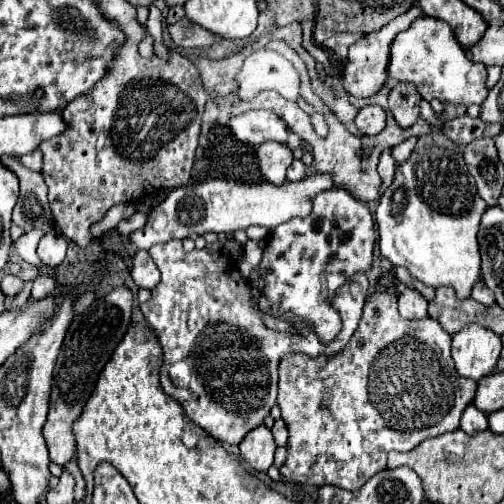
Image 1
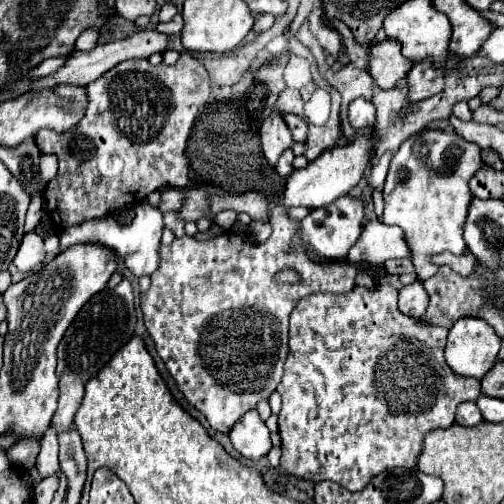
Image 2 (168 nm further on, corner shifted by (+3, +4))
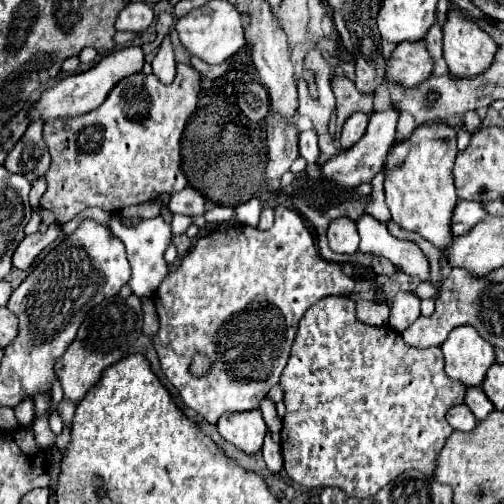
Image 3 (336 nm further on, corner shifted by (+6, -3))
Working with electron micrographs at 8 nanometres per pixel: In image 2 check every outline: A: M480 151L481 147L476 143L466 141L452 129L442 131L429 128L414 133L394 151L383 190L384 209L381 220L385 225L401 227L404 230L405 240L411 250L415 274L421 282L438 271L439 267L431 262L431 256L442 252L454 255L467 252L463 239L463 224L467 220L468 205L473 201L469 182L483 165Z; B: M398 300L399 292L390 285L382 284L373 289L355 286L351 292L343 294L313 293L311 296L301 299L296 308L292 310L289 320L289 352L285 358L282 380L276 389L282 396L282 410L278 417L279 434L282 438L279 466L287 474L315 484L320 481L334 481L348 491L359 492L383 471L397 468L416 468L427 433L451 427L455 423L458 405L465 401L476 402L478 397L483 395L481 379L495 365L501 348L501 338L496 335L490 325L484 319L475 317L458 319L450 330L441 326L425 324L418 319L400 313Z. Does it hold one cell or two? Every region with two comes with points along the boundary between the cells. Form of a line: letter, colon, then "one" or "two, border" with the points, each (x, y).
A: one
B: two, border (449, 330), (444, 345), (444, 359), (447, 364), (457, 374), (480, 380)

